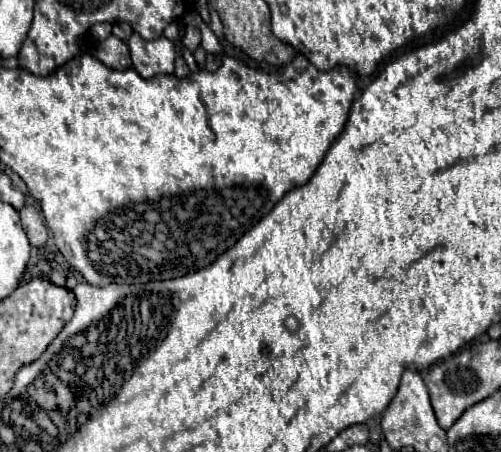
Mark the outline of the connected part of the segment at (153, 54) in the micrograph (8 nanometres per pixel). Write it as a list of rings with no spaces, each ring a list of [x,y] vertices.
[[[132,35],[128,41],[130,55],[134,69],[140,73],[140,77],[150,79],[154,75],[170,75],[174,73],[174,59],[176,49],[174,43],[166,37],[158,37],[152,41],[144,41],[140,35]]]

